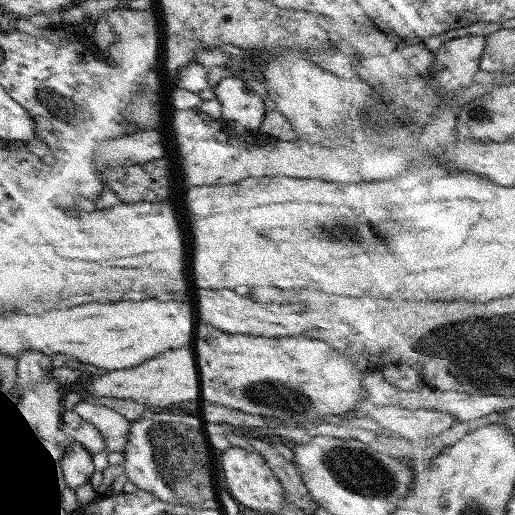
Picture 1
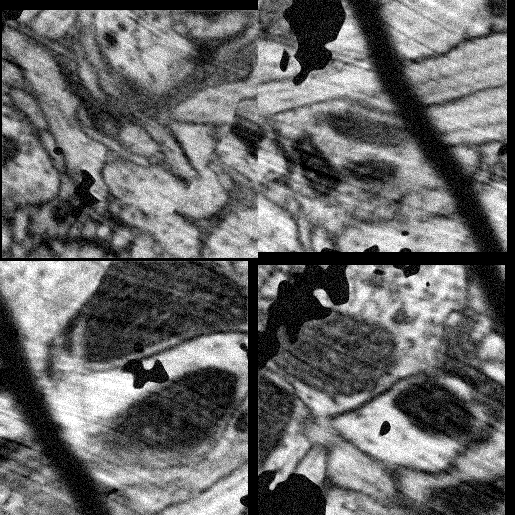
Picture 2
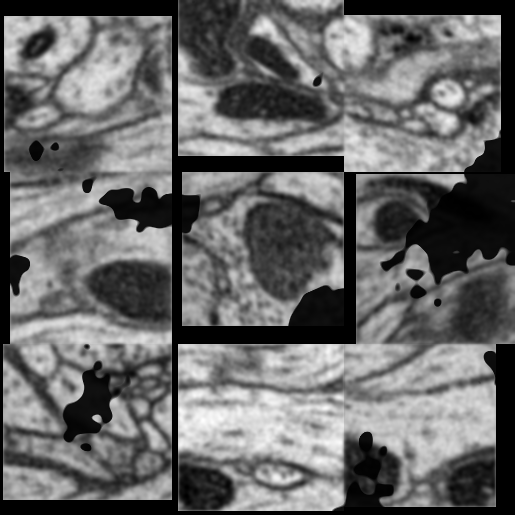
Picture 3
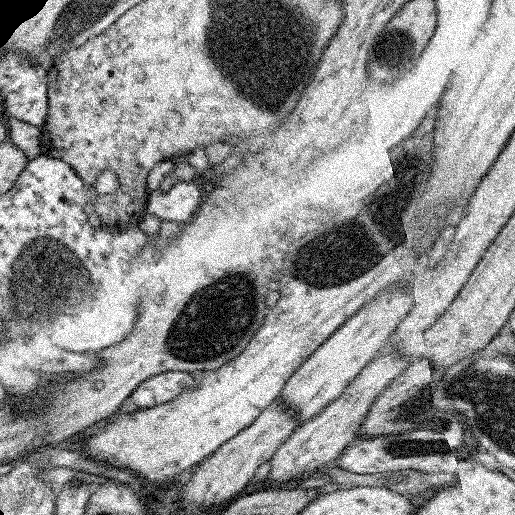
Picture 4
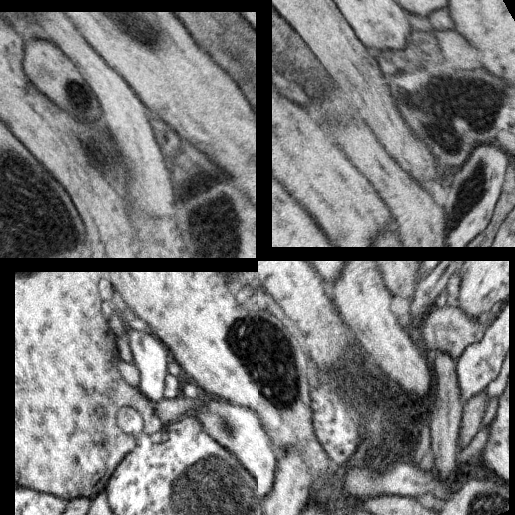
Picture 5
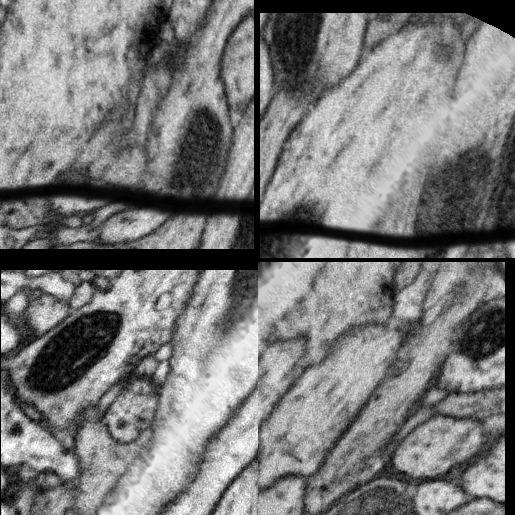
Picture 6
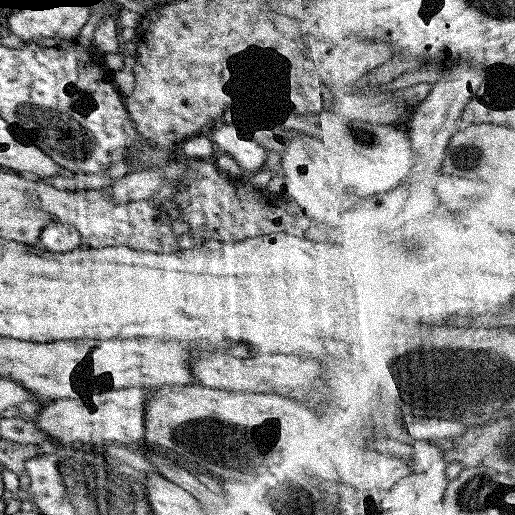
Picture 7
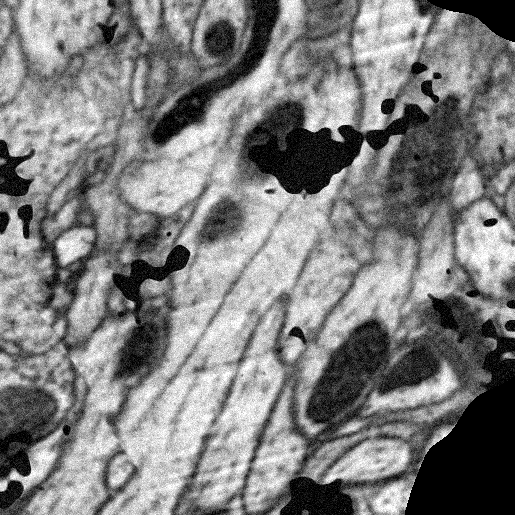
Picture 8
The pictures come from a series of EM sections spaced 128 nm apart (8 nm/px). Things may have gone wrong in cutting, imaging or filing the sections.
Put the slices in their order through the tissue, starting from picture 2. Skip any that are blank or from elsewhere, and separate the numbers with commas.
2, 5, 4, 3, 8, 7, 1, 6

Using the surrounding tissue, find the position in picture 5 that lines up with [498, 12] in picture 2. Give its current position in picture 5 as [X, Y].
[179, 51]

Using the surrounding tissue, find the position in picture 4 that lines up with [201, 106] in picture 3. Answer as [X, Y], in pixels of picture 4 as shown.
[446, 349]

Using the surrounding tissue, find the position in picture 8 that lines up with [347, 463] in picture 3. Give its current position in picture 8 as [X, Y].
[230, 220]

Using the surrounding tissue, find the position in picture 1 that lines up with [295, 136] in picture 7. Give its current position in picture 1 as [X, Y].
[291, 78]

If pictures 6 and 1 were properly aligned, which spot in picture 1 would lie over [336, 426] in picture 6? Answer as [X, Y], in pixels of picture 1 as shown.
[236, 389]

